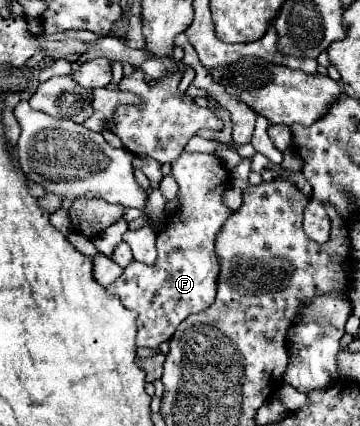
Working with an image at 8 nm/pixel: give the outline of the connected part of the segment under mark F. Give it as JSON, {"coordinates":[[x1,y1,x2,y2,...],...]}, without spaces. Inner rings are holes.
{"coordinates":[[181,153,173,163,171,175,179,183,181,207,167,217,163,231,157,235,157,261,153,265,131,261,123,275,107,287,109,293,121,299,123,307,137,311,137,347,149,349,169,341,183,319,207,309,215,301,219,279,215,239,233,213,223,203,231,181,229,171,215,153]]}

